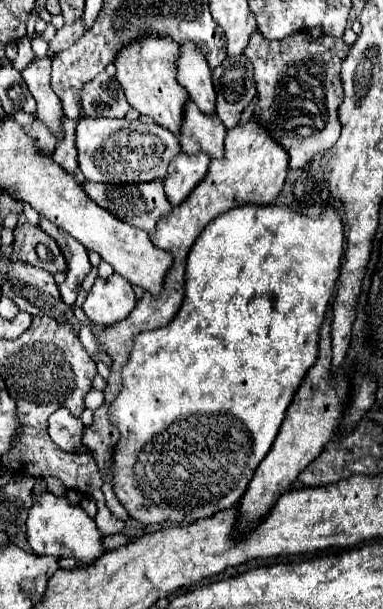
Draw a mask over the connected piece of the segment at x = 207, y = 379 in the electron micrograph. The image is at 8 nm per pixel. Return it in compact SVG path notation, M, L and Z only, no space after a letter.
M241 205L219 215L213 223L209 223L187 257L187 273L185 273L185 299L173 321L157 331L139 333L133 339L133 349L129 353L127 365L123 367L123 389L117 399L109 407L109 421L119 429L119 441L115 445L115 479L113 491L119 503L127 509L129 517L143 525L151 523L179 523L189 525L199 519L213 517L223 509L231 509L237 505L245 487L249 485L257 465L269 453L279 427L283 423L285 411L291 405L291 399L301 385L309 367L317 361L319 355L319 329L325 319L327 305L335 293L335 283L339 279L341 259L343 259L343 223L333 207L327 207L327 213L311 219L307 215L295 213L291 207L277 205Z

